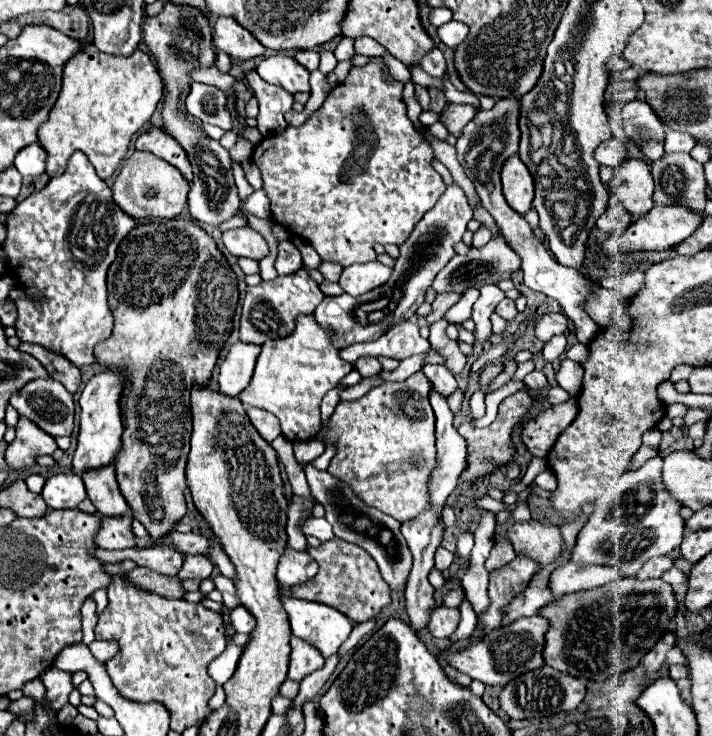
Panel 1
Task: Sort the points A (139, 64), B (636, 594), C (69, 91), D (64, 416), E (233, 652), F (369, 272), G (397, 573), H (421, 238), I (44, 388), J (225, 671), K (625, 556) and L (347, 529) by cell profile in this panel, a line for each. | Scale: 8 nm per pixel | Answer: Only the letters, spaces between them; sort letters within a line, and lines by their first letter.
A C
B
D I
E J
F
G L
H
K

